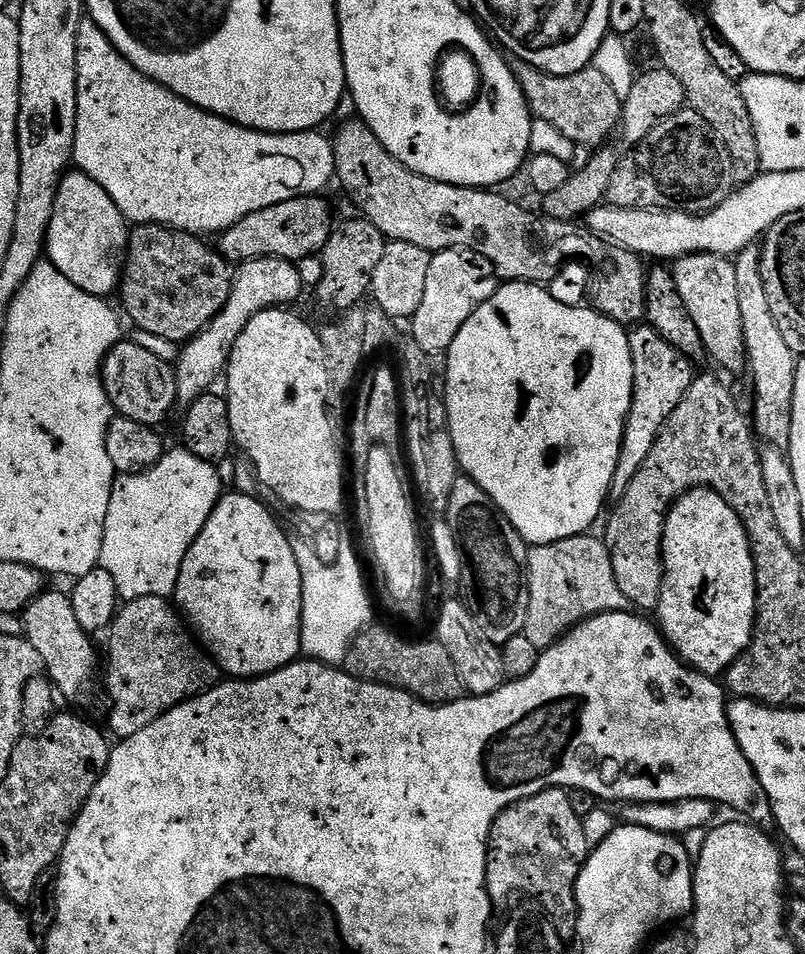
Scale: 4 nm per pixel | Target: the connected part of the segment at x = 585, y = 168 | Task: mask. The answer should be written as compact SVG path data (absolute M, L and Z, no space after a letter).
M655 66L649 72L644 72L635 77L630 86L630 94L623 97L620 110L620 126L618 129L618 141L624 149L615 148L615 143L609 142L593 151L592 156L580 169L569 175L567 182L562 185L562 190L554 190L554 194L546 194L542 198L542 212L549 220L555 220L561 224L580 222L587 217L589 212L601 207L605 203L608 191L610 190L610 178L614 178L614 170L618 170L620 159L626 155L625 150L631 150L641 144L666 118L681 111L686 101L682 82L670 74L663 66Z

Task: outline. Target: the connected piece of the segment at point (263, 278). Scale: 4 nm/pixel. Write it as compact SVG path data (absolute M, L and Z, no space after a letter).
M258 258L257 260L247 260L245 264L239 265L235 269L234 277L232 280L232 290L230 292L230 298L226 302L226 306L223 310L218 313L212 321L209 322L208 327L203 328L197 336L194 337L193 340L187 341L179 349L180 352L180 361L175 361L174 367L176 370L176 398L177 401L181 405L187 406L189 404L193 404L199 396L204 395L205 392L209 391L213 387L212 383L215 382L216 379L223 377L225 375L226 369L228 367L228 359L230 358L230 354L232 353L232 347L234 346L234 342L238 342L238 334L242 334L242 330L246 330L246 326L250 322L250 318L254 318L258 314L262 314L266 310L270 310L271 308L284 308L285 306L292 306L292 303L295 302L296 299L299 298L300 295L305 295L306 289L304 283L302 282L302 274L298 274L298 270L296 269L296 264L291 260L283 260L282 258Z

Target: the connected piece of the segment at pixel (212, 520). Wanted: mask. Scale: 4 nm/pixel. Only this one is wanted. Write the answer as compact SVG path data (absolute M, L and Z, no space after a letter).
M239 490L221 495L182 562L174 593L175 607L195 639L210 650L221 673L232 678L265 676L296 663L301 655L302 570L298 570L290 536L280 529L271 510L256 498Z

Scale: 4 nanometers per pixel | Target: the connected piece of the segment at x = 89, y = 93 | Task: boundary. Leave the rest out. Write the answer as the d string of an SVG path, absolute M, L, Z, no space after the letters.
M90 18L81 19L78 26L78 54L76 55L76 73L78 74L78 114L76 115L76 133L74 134L74 150L72 158L75 167L85 172L114 202L120 205L120 213L125 221L141 224L164 224L167 228L176 228L180 232L219 234L242 222L250 214L262 210L266 206L278 206L278 202L286 202L299 196L314 196L323 193L328 183L333 183L336 174L336 163L332 153L331 139L326 135L319 136L319 131L311 132L259 132L253 128L243 128L233 120L223 120L212 112L203 112L198 106L183 100L169 88L164 88L154 82L146 74L142 74L127 60L117 48L112 45L110 38Z

